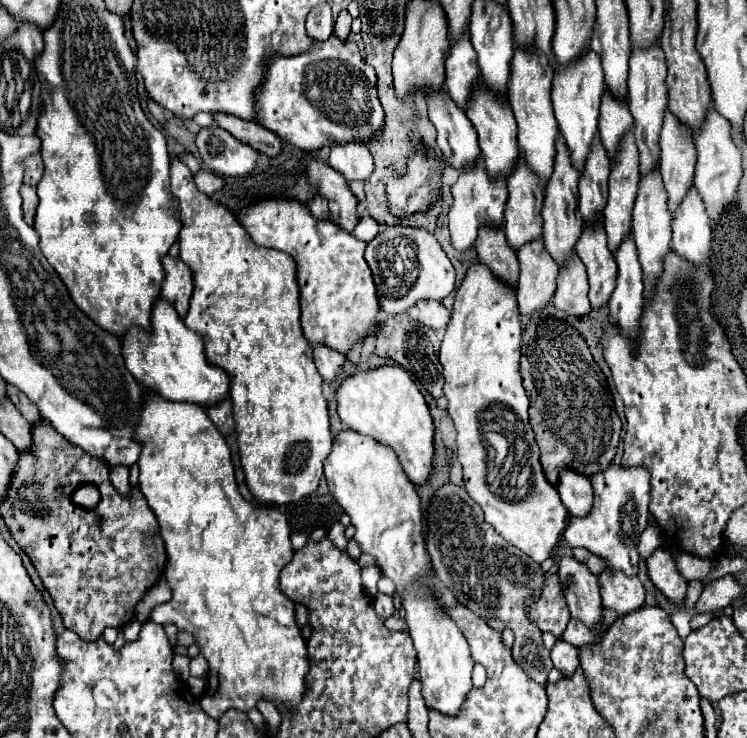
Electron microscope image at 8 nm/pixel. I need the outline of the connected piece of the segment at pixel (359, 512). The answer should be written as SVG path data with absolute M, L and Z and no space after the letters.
M342 430L334 438L332 450L324 460L324 476L330 494L352 518L356 528L354 538L358 540L362 552L376 556L382 574L394 580L398 594L402 596L410 636L418 654L426 706L444 716L456 716L466 700L466 694L474 688L474 660L462 632L448 616L444 616L444 612L440 612L440 600L430 588L432 566L422 534L422 510L416 486L404 474L392 448L386 448L384 444L380 446L380 442L354 430Z

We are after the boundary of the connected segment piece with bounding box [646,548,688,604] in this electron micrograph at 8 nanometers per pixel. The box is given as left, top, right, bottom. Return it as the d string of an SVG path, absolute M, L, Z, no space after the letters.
M656 548L652 552L652 556L646 560L646 564L648 564L648 574L650 574L650 580L654 582L654 586L666 598L680 604L686 596L688 582L680 576L674 556L662 548Z

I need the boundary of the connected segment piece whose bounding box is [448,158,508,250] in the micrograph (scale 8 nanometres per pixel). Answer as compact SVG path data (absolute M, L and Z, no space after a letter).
M480 158L480 164L472 168L472 172L460 172L458 180L452 184L452 196L454 204L448 214L450 218L450 232L452 232L452 244L456 250L466 250L474 244L478 236L478 228L484 224L500 226L504 220L504 206L508 200L508 190L506 190L506 180L488 180L488 172L484 172L484 164Z

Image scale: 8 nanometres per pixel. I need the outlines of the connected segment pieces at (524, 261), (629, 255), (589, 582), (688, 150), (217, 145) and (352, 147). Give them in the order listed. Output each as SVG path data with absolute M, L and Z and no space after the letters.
M542 238L524 244L518 252L520 278L518 278L518 306L530 318L540 314L552 300L556 290L558 264L548 256Z
M632 234L618 246L616 262L618 262L618 284L608 302L610 316L612 320L616 320L616 324L620 324L620 328L624 328L624 332L632 336L632 332L636 332L638 328L640 312L644 308L644 284L640 276L640 260L636 260L636 244L632 244Z
M572 554L558 560L558 576L568 600L572 618L582 620L588 626L596 626L602 618L602 598L598 578L578 564Z
M668 108L664 110L660 150L660 172L668 190L668 210L674 212L692 186L696 148L692 136L688 136L688 128L680 128L680 124L668 116Z
M220 126L200 128L196 134L196 148L204 168L222 176L250 174L258 160L258 152L252 146L236 140Z
M332 144L332 152L328 164L340 172L348 182L352 180L366 180L372 170L372 154L366 144Z

